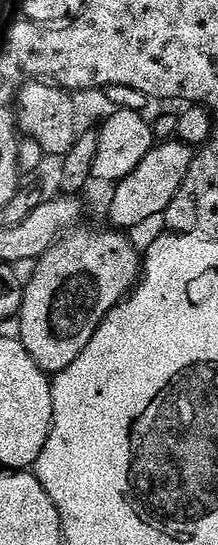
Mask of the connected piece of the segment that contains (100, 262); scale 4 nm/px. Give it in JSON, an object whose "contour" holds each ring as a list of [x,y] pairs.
{"contour":[[[105,229],[66,232],[41,254],[33,278],[30,281],[28,278],[19,314],[19,340],[47,374],[61,373],[79,359],[102,319],[132,293],[141,276],[143,257],[139,249],[124,237],[124,232],[113,232]]]}

